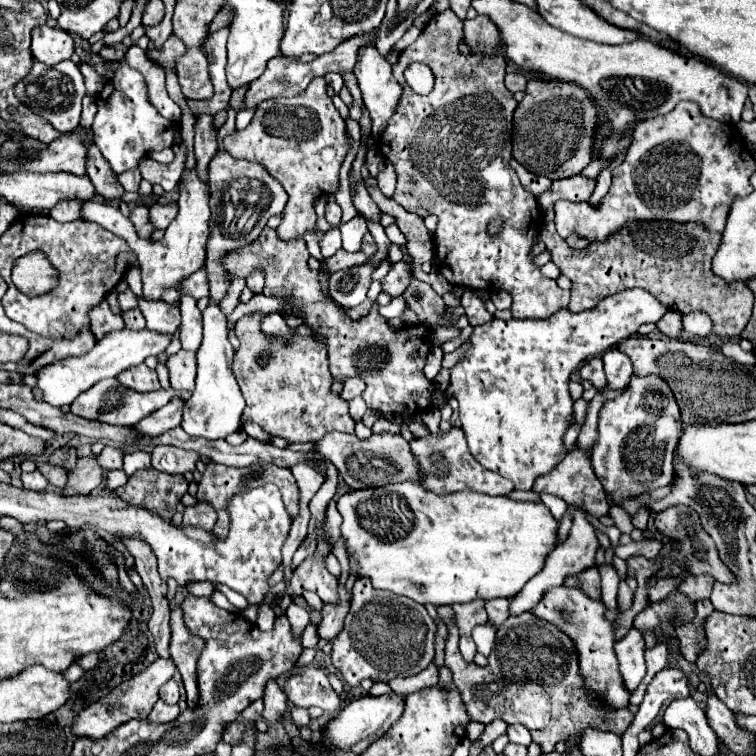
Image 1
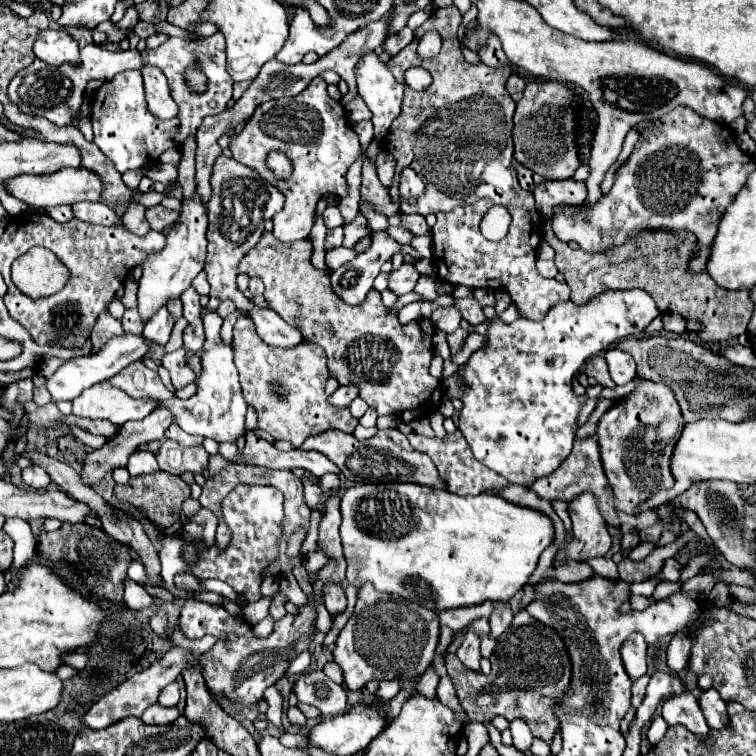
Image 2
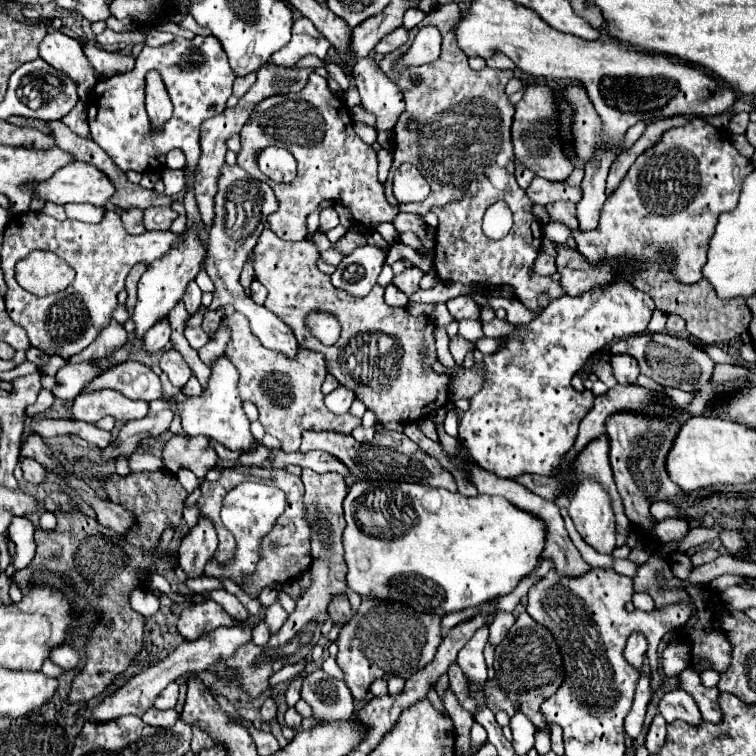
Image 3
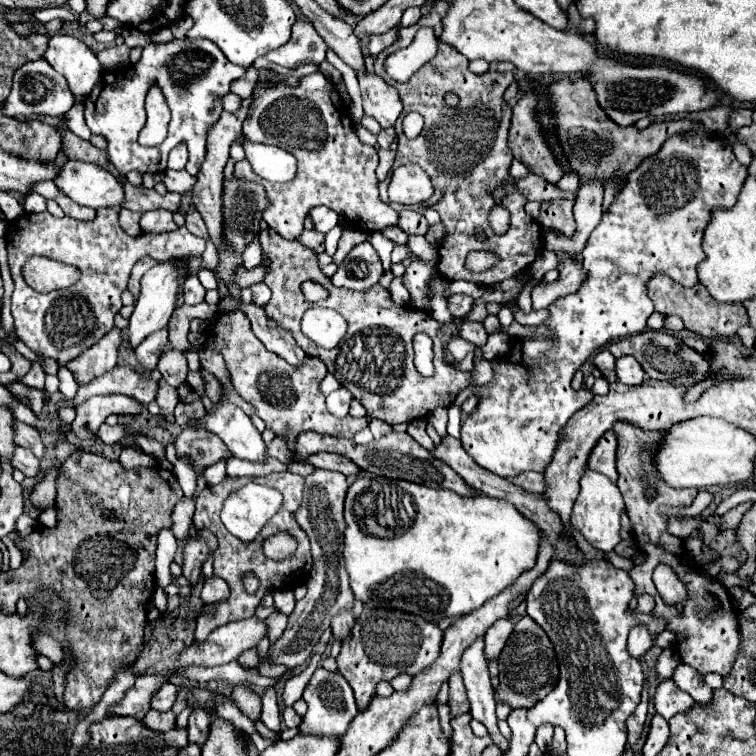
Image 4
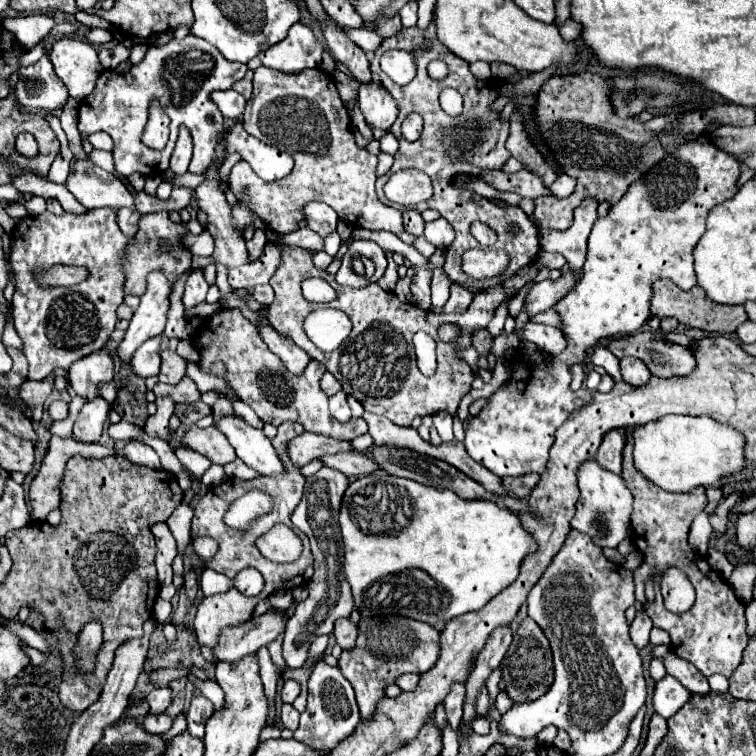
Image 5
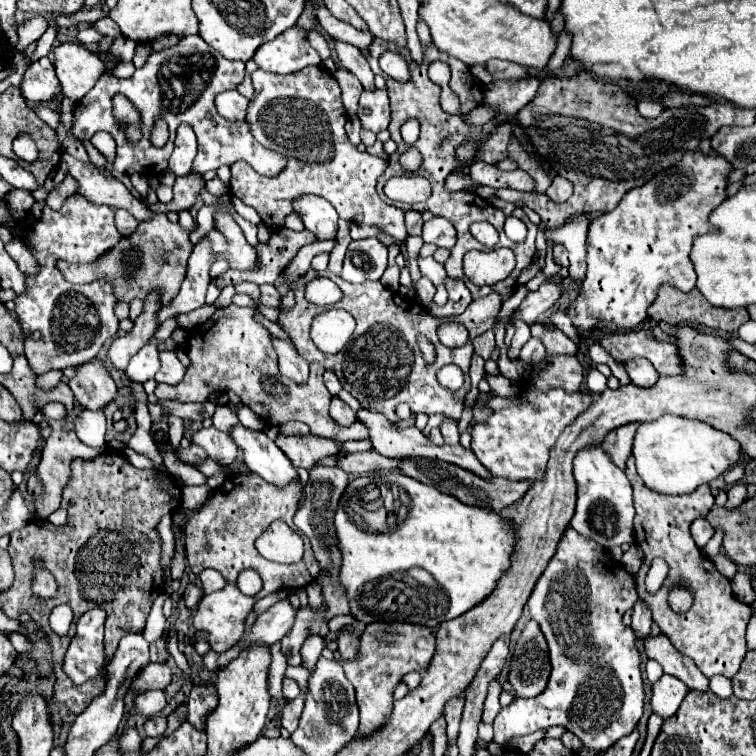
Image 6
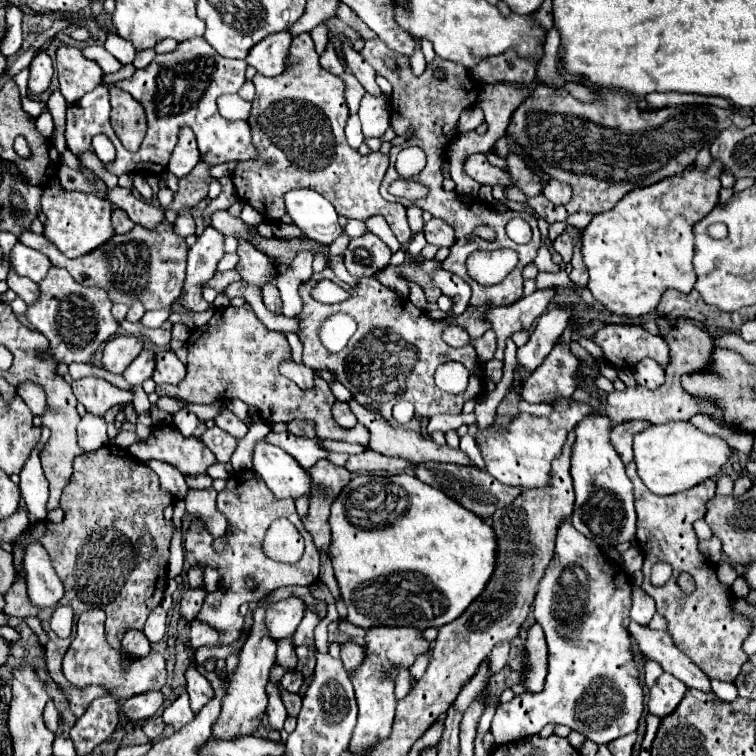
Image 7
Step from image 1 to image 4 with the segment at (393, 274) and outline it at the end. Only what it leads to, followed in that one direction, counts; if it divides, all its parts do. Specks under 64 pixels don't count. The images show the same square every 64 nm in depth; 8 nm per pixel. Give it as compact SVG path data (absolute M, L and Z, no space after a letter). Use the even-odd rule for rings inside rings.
M414 260L408 264L404 276L402 276L402 284L406 286L406 290L412 296L412 306L420 308L420 310L428 310L428 300L424 300L424 292L426 292L426 280L430 278L430 274L436 272L436 266L432 262L422 262L422 260Z

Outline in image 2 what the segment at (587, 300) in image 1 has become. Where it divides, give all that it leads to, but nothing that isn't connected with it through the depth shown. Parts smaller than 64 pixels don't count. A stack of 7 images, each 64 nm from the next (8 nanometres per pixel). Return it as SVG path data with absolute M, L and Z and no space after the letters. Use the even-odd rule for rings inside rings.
M544 228L546 242L556 252L556 266L564 274L566 284L572 290L574 304L588 304L606 290L646 290L662 312L674 312L684 318L702 320L704 330L698 334L704 342L724 342L738 338L746 332L752 316L750 290L740 288L740 292L724 292L718 284L702 270L698 276L688 272L688 262L696 254L696 236L692 232L668 232L668 230L644 230L632 236L626 244L620 244L608 252L582 252L572 250L568 244L556 240L552 228Z

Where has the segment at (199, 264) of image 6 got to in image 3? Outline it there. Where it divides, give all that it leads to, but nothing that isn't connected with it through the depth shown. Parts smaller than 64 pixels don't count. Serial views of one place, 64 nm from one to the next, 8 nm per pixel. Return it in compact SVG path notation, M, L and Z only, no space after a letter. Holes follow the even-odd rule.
M190 282L186 292L184 292L184 306L186 306L186 312L192 316L200 310L200 298L202 298L202 290L198 288L196 282Z

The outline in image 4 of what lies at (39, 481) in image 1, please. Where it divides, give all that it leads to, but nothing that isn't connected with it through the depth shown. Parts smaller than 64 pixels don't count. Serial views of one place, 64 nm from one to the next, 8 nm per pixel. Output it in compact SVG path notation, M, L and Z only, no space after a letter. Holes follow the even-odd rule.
M16 446L12 464L14 464L14 468L18 468L20 472L24 472L24 476L28 476L28 478L38 476L38 472L40 472L40 460L38 460L30 450L20 448L20 446Z

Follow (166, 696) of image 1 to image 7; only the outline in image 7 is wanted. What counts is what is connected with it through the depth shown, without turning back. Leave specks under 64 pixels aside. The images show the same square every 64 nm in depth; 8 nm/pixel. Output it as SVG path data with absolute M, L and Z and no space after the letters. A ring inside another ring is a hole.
M144 692L138 696L132 696L124 704L124 712L130 720L144 720L154 716L164 702L162 692Z

